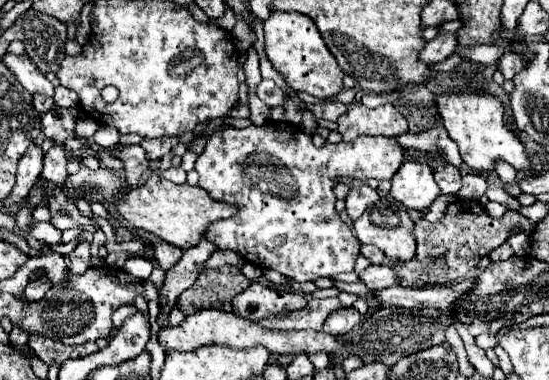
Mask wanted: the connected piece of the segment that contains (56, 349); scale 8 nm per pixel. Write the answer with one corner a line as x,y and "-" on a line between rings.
33,333
29,337
29,347
37,353
39,359
43,359
45,363
65,363
67,359
75,359
75,357
85,357
91,353
97,353
99,347
95,343
85,343
85,345
61,345
57,341
49,341
47,337
41,337
39,333

